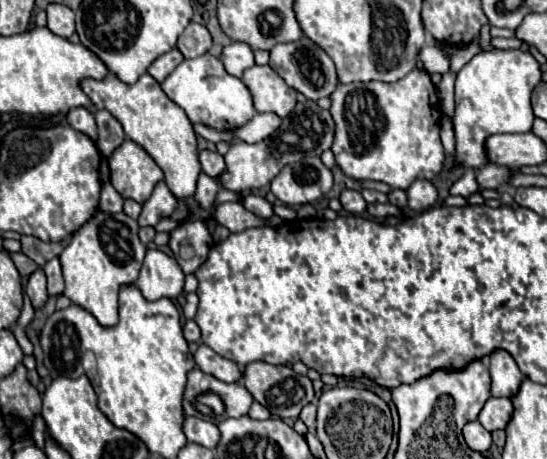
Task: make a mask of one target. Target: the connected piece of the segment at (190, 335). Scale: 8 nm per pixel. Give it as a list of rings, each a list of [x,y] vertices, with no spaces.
[[[188,320],[184,324],[184,338],[188,342],[198,342],[200,344],[200,328],[198,328],[198,324],[194,320]]]

